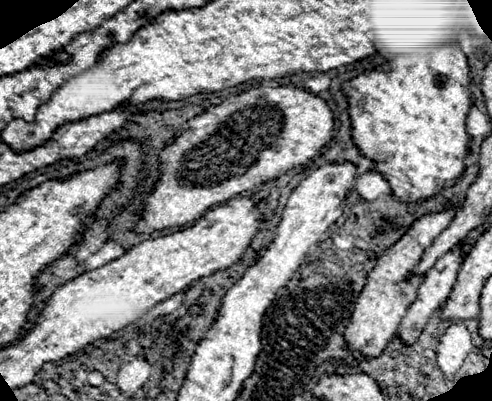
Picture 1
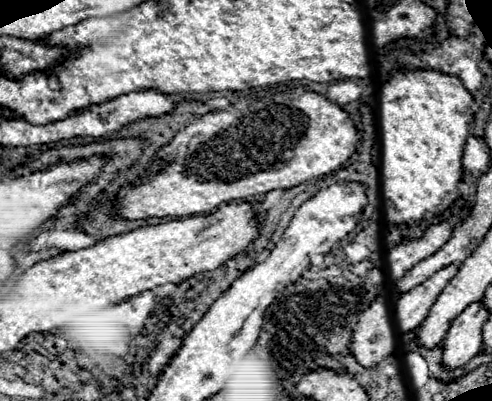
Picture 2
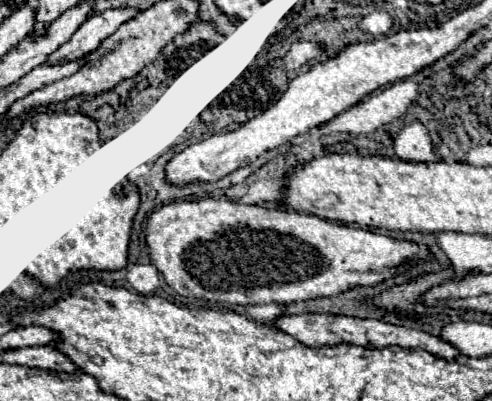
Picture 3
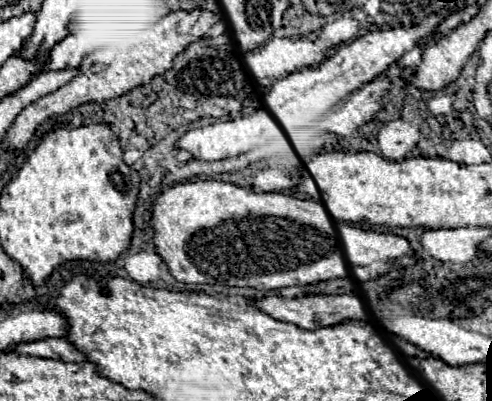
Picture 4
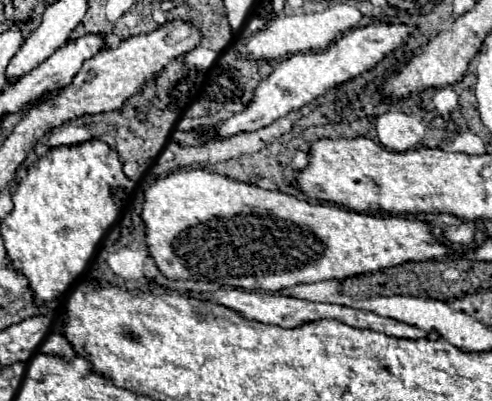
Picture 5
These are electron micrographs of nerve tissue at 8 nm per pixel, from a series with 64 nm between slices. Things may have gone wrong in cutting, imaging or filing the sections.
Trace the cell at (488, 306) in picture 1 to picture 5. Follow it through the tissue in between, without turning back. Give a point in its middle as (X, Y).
(60, 18)

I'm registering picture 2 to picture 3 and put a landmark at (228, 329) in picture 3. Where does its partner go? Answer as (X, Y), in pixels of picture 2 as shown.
(240, 78)

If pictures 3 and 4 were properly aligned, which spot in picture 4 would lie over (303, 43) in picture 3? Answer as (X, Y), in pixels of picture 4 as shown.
(281, 50)

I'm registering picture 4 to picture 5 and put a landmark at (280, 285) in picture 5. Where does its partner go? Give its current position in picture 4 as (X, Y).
(293, 282)

